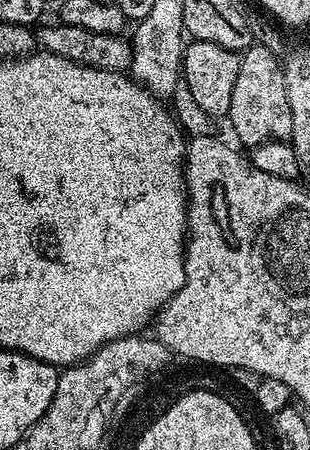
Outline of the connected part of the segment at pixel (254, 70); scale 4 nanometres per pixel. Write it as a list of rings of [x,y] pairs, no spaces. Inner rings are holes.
[[[251,44],[240,56],[240,75],[236,75],[236,88],[232,90],[232,107],[228,124],[238,136],[239,146],[253,147],[269,141],[284,141],[292,134],[292,107],[288,103],[286,90],[286,70],[283,62],[266,45]]]

